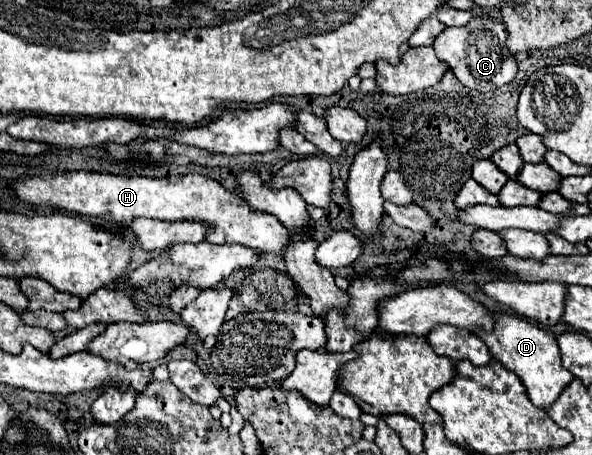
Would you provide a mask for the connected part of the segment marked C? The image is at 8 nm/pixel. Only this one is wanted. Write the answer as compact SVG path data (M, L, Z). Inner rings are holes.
M473 17L465 27L447 27L433 43L433 49L441 61L449 65L455 77L477 91L495 91L513 81L517 75L517 61L505 45L507 29L501 21L491 17Z

